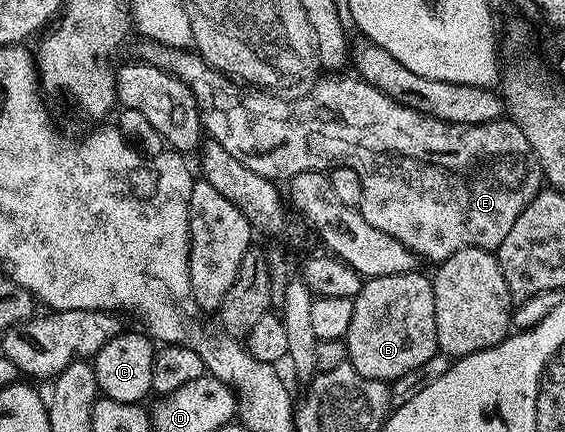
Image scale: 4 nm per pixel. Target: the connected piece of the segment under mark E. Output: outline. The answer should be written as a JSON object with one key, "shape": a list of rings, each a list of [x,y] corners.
{"shape":[[[149,39],[141,40],[141,42],[140,53],[138,53],[139,60],[144,61],[147,65],[158,67],[178,79],[182,79],[182,83],[186,83],[186,87],[190,87],[190,91],[200,107],[200,122],[204,125],[205,134],[222,147],[226,147],[226,151],[230,151],[230,155],[234,155],[234,159],[238,159],[238,163],[250,167],[250,171],[254,171],[254,175],[262,175],[266,180],[277,183],[291,182],[292,178],[297,177],[299,173],[305,173],[311,169],[331,171],[338,167],[350,167],[354,171],[358,171],[358,175],[362,179],[362,203],[358,208],[366,219],[366,223],[378,227],[378,231],[386,231],[386,235],[394,235],[394,239],[398,239],[398,243],[410,247],[410,251],[415,253],[417,258],[424,260],[425,257],[426,260],[432,261],[431,263],[439,263],[450,259],[450,255],[454,255],[454,251],[462,251],[466,247],[478,247],[489,251],[499,249],[502,239],[506,239],[510,227],[514,227],[514,219],[518,219],[518,215],[522,215],[524,208],[540,194],[542,188],[540,164],[526,139],[526,135],[522,135],[520,128],[510,119],[491,121],[481,125],[446,123],[442,119],[427,117],[424,113],[419,113],[394,99],[390,99],[390,95],[378,91],[373,85],[361,81],[355,75],[349,75],[349,77],[344,77],[345,75],[328,75],[325,76],[325,81],[320,81],[313,87],[312,93],[304,93],[301,97],[280,97],[284,95],[276,91],[258,89],[243,83],[237,83],[233,78],[226,76],[225,73],[219,73],[214,67],[206,64],[200,58],[199,53],[195,51],[175,49]]]}

